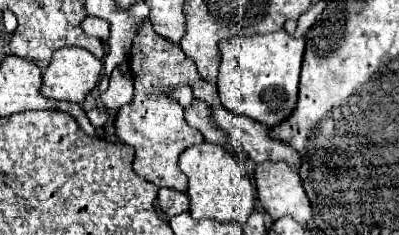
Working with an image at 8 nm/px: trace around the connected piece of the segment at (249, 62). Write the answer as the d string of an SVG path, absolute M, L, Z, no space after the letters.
M286 30L254 36L238 36L220 42L218 96L224 108L246 116L268 128L286 120L298 102L298 80L304 56L304 40L290 36Z

